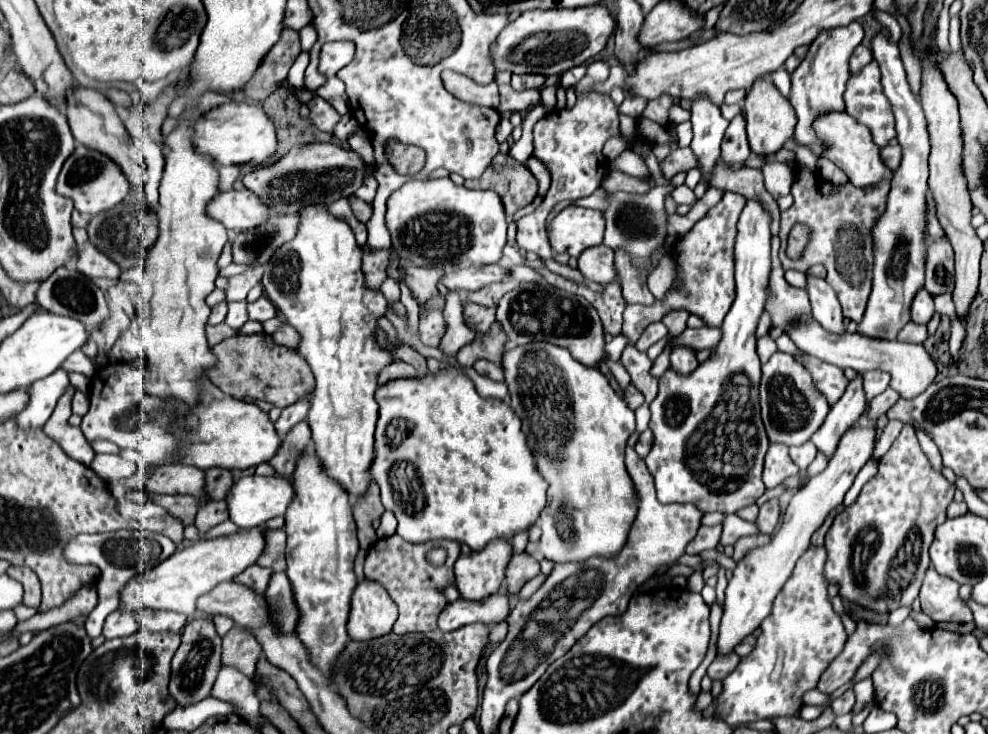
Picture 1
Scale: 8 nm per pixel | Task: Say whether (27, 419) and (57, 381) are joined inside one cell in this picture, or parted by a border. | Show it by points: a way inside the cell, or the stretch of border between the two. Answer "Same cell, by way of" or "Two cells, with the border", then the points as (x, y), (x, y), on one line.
Same cell, by way of (41, 401)

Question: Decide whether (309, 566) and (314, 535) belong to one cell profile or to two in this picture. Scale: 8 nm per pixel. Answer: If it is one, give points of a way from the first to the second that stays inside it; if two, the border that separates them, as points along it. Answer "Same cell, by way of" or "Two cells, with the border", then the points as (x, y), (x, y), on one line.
Same cell, by way of (309, 551)

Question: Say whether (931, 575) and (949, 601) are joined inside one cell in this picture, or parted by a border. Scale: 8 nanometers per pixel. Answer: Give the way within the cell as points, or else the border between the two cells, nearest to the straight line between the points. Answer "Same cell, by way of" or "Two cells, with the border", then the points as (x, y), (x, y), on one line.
Same cell, by way of (936, 588)

